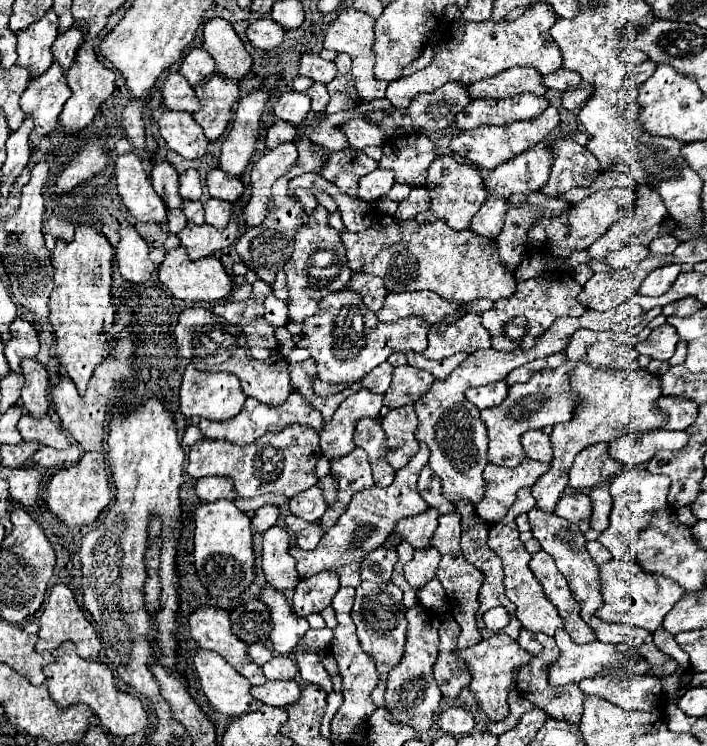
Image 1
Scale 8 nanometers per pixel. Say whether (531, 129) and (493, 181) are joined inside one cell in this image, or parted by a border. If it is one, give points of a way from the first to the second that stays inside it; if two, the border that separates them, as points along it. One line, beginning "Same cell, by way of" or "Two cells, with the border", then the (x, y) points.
Two cells, with the border (483, 172), (494, 171), (494, 168), (504, 164), (504, 162), (509, 162), (518, 154), (528, 150), (529, 147), (548, 142)

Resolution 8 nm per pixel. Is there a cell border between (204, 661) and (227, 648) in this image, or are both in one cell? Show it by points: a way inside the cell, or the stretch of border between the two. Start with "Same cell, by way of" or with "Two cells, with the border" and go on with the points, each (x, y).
Two cells, with the border (199, 649), (217, 652), (234, 670), (237, 670), (253, 685)

